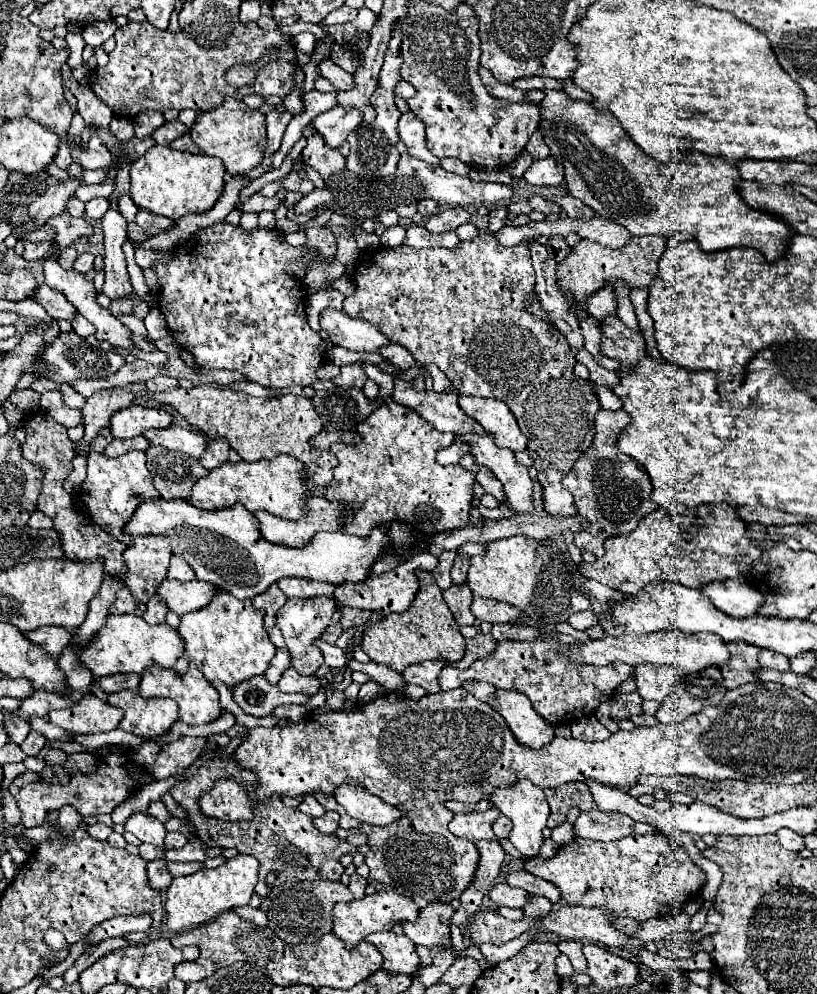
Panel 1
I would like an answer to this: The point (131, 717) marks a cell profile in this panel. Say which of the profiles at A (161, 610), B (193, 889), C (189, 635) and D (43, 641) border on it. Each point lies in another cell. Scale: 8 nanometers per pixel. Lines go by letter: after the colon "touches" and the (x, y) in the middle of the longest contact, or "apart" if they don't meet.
A: apart
B: apart
C: apart
D: apart

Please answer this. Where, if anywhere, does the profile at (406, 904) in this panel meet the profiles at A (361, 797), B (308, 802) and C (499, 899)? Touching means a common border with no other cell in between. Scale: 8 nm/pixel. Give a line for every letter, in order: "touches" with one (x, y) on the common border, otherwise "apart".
A: apart
B: apart
C: apart

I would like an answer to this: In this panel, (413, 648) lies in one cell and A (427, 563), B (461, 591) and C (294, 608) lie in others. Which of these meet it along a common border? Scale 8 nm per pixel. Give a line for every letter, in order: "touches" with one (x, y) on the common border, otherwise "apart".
A: touches (416, 593)
B: touches (449, 609)
C: apart

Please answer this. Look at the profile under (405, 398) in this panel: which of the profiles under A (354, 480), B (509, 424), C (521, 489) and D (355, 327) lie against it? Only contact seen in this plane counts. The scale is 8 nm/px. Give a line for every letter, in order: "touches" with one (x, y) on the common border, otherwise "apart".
A: touches (418, 413)
B: touches (470, 416)
C: touches (471, 433)
D: apart

